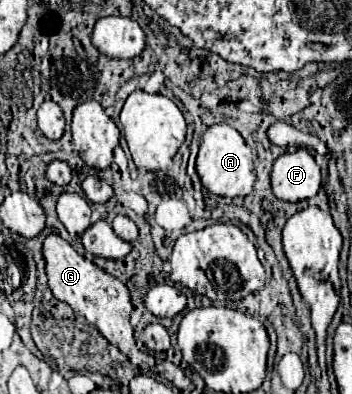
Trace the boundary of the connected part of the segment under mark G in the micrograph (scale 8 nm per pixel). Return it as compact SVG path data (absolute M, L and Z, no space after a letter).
M52 233L44 239L44 259L46 259L46 275L48 275L48 285L50 291L54 293L56 299L68 303L76 313L84 315L88 323L96 325L98 331L112 343L116 345L136 367L140 369L154 369L154 357L142 353L136 347L134 335L132 335L132 325L130 325L130 291L128 287L106 273L104 269L96 267L92 261L76 253L76 249L64 241L60 235Z

